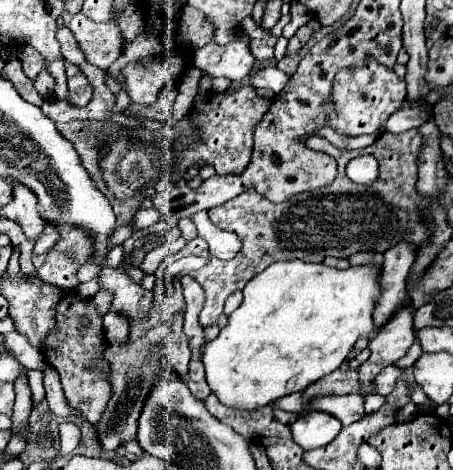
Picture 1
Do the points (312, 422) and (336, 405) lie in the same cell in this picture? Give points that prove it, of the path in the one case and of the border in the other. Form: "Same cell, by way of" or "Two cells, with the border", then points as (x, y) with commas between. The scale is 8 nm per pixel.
Two cells, with the border (306, 411), (321, 410), (322, 412), (329, 412), (340, 420), (343, 427)

